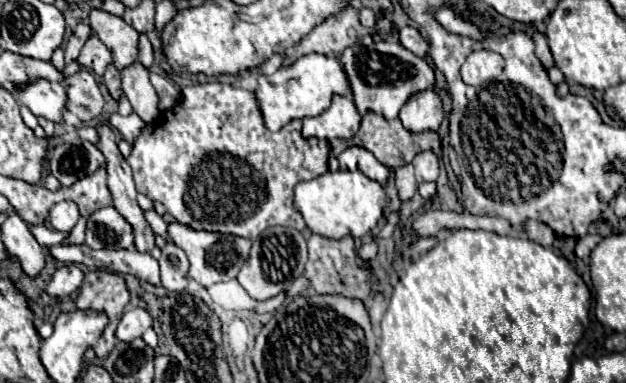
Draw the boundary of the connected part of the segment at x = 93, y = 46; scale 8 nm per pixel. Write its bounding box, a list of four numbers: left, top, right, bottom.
[78,38,112,76]

